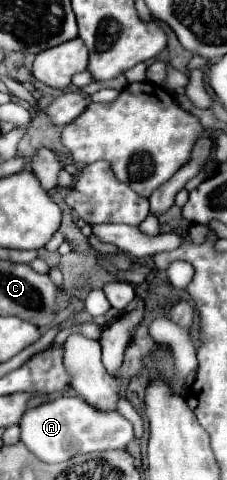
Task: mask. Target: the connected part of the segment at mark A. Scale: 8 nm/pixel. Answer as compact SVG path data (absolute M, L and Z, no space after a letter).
M59 397L35 409L29 409L21 421L21 441L45 463L63 463L81 453L123 449L133 439L133 427L127 419L117 419L115 411L99 411L81 397Z

